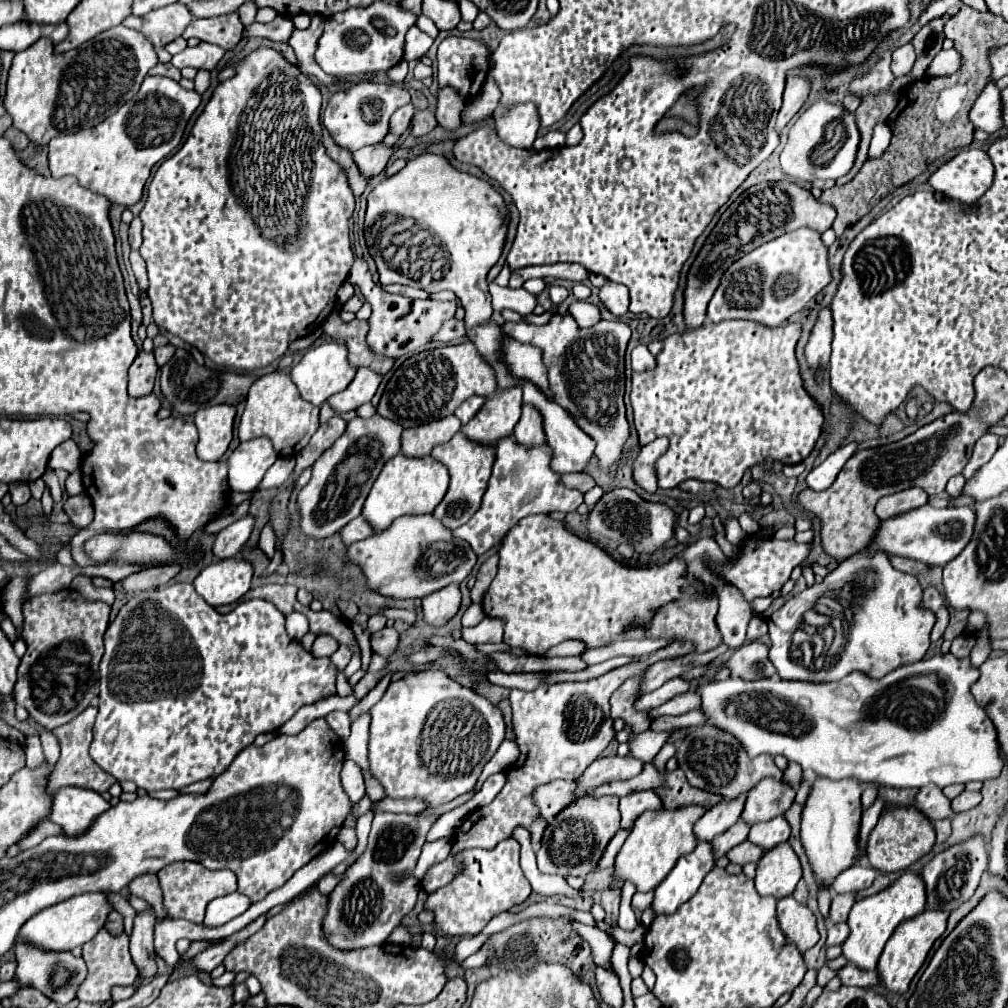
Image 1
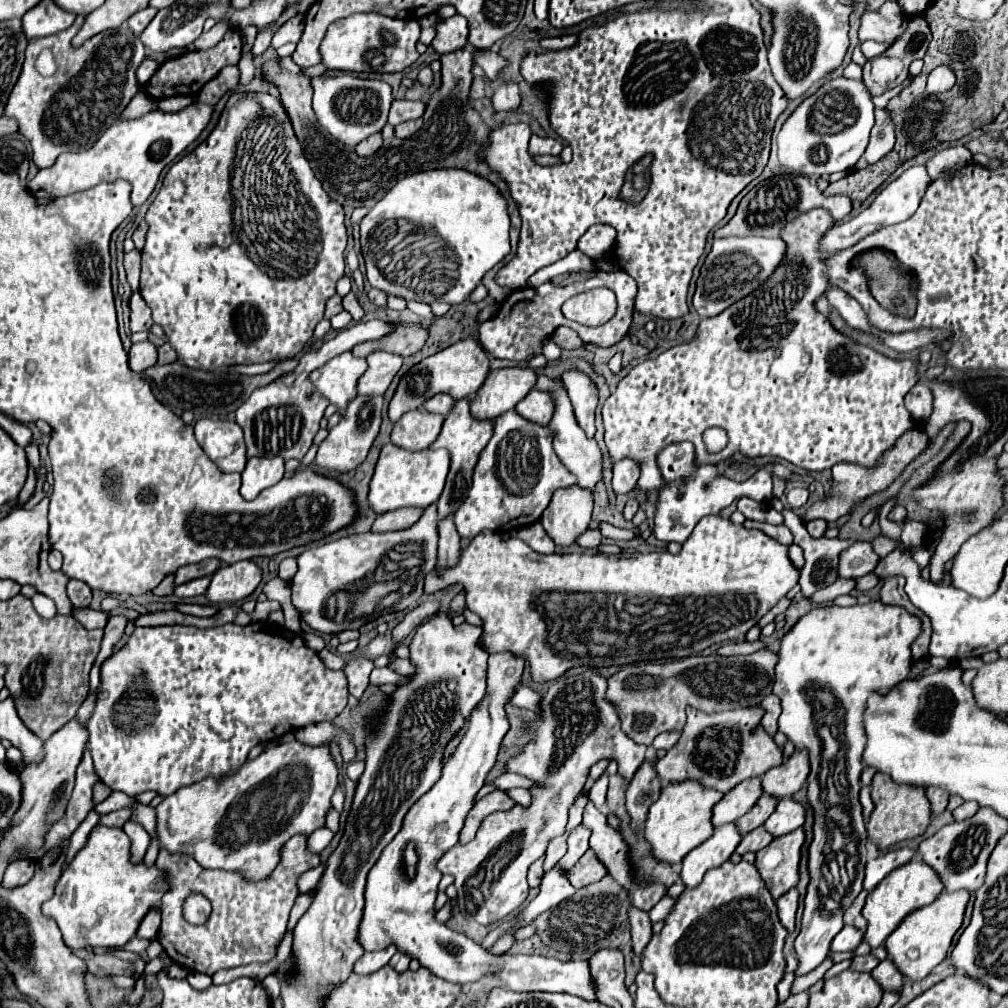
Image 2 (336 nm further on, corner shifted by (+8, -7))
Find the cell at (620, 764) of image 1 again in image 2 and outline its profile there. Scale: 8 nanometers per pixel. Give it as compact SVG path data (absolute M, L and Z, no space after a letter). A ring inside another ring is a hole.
M688 708L688 722L680 740L666 752L664 758L654 762L654 770L664 784L696 780L704 788L714 788L722 794L730 792L742 780L766 774L770 768L782 764L782 750L760 726L760 708L740 708L720 714L704 714Z

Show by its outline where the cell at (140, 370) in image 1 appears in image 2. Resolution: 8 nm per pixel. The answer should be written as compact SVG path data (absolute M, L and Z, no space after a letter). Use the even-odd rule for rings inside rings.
M148 340L140 344L132 344L128 356L130 356L130 370L142 374L146 368L156 364L156 346Z

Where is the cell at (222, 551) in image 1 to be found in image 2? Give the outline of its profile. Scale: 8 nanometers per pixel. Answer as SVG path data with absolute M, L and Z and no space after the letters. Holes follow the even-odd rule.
M202 576L202 578L194 578L182 586L176 586L174 588L174 594L178 598L190 598L190 596L198 596L198 594L204 594L206 588L210 584L210 576Z

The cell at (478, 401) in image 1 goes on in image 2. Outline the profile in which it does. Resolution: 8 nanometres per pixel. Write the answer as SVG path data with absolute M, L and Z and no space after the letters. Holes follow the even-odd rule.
M438 394L438 396L430 398L430 402L426 402L428 412L436 412L436 414L442 414L442 416L448 416L452 406L454 406L454 400L446 394Z

